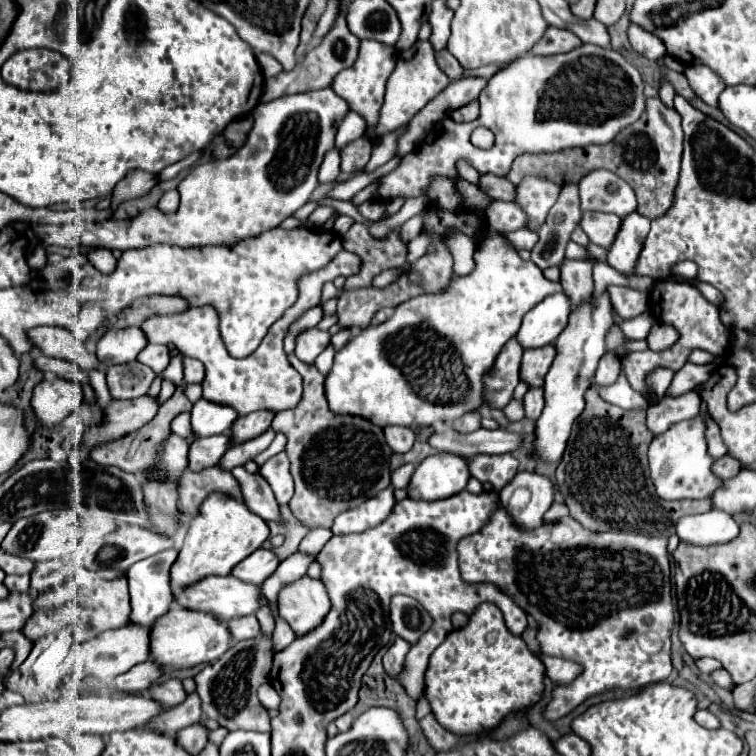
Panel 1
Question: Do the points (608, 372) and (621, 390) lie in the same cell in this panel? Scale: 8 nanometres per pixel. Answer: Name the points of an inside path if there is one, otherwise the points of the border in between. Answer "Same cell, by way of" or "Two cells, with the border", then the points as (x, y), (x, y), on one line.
Two cells, with the border (593, 379), (596, 381), (596, 384), (599, 384), (601, 387), (611, 386), (612, 384), (616, 383), (616, 381), (620, 377), (620, 372), (622, 369)

